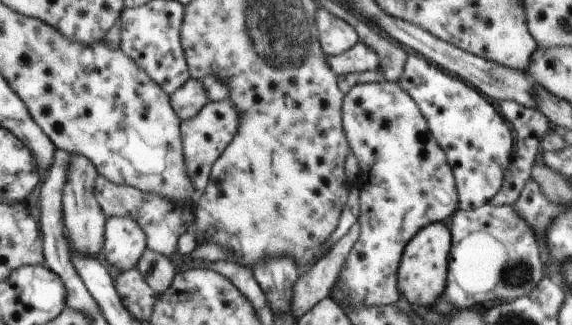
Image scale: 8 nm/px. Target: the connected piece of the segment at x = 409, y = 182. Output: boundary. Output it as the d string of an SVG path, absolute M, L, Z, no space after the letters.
M384 80L383 82L369 82L356 85L346 94L342 115L344 118L346 137L349 139L350 147L354 155L359 159L360 180L358 183L365 193L360 196L361 211L358 223L361 227L361 235L359 235L359 239L353 244L351 253L349 253L345 263L343 263L343 267L341 267L341 271L339 271L339 277L331 289L330 297L338 302L340 307L343 303L345 303L345 305L353 305L353 307L383 307L384 305L393 305L400 297L399 290L397 289L397 273L405 245L407 245L421 229L427 227L427 225L437 223L438 221L449 220L454 213L458 211L460 202L458 201L455 177L453 177L453 171L451 167L449 167L449 163L447 163L444 148L437 143L435 137L433 137L432 133L428 130L427 121L425 121L425 117L421 115L421 111L419 111L419 107L417 107L414 98L412 98L406 90L403 90L402 86L398 83Z

